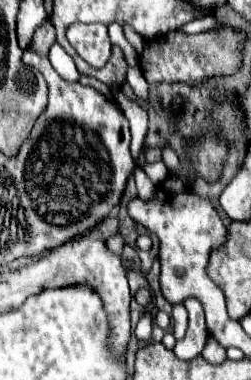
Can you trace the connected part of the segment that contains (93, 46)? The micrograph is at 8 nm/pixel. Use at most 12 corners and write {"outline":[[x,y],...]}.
{"outline":[[74,23],[67,39],[91,67],[111,57],[107,26]]}

